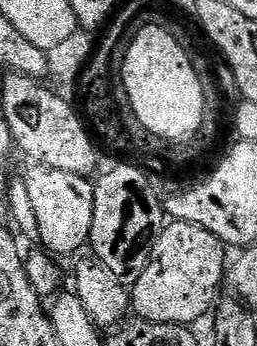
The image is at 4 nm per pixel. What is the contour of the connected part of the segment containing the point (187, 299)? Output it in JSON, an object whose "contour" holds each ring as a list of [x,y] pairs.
{"contour":[[[175,220],[169,224],[149,246],[146,266],[130,289],[130,303],[141,320],[190,327],[206,312],[207,316],[215,304],[214,292],[221,281],[223,284],[228,269],[228,249],[219,237],[212,235],[212,231],[204,231],[204,227]]]}

